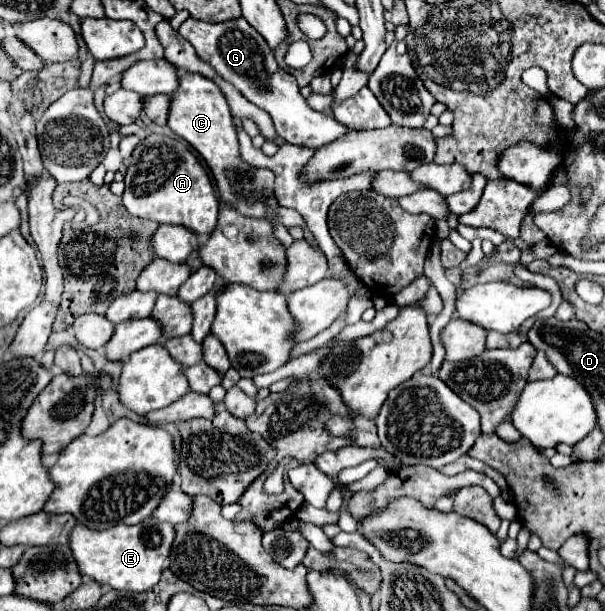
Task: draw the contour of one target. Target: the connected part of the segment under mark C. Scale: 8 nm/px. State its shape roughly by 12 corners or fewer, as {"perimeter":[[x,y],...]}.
{"perimeter":[[183,73],[167,125],[205,159],[219,197],[267,219],[275,175],[241,161],[221,89]]}

